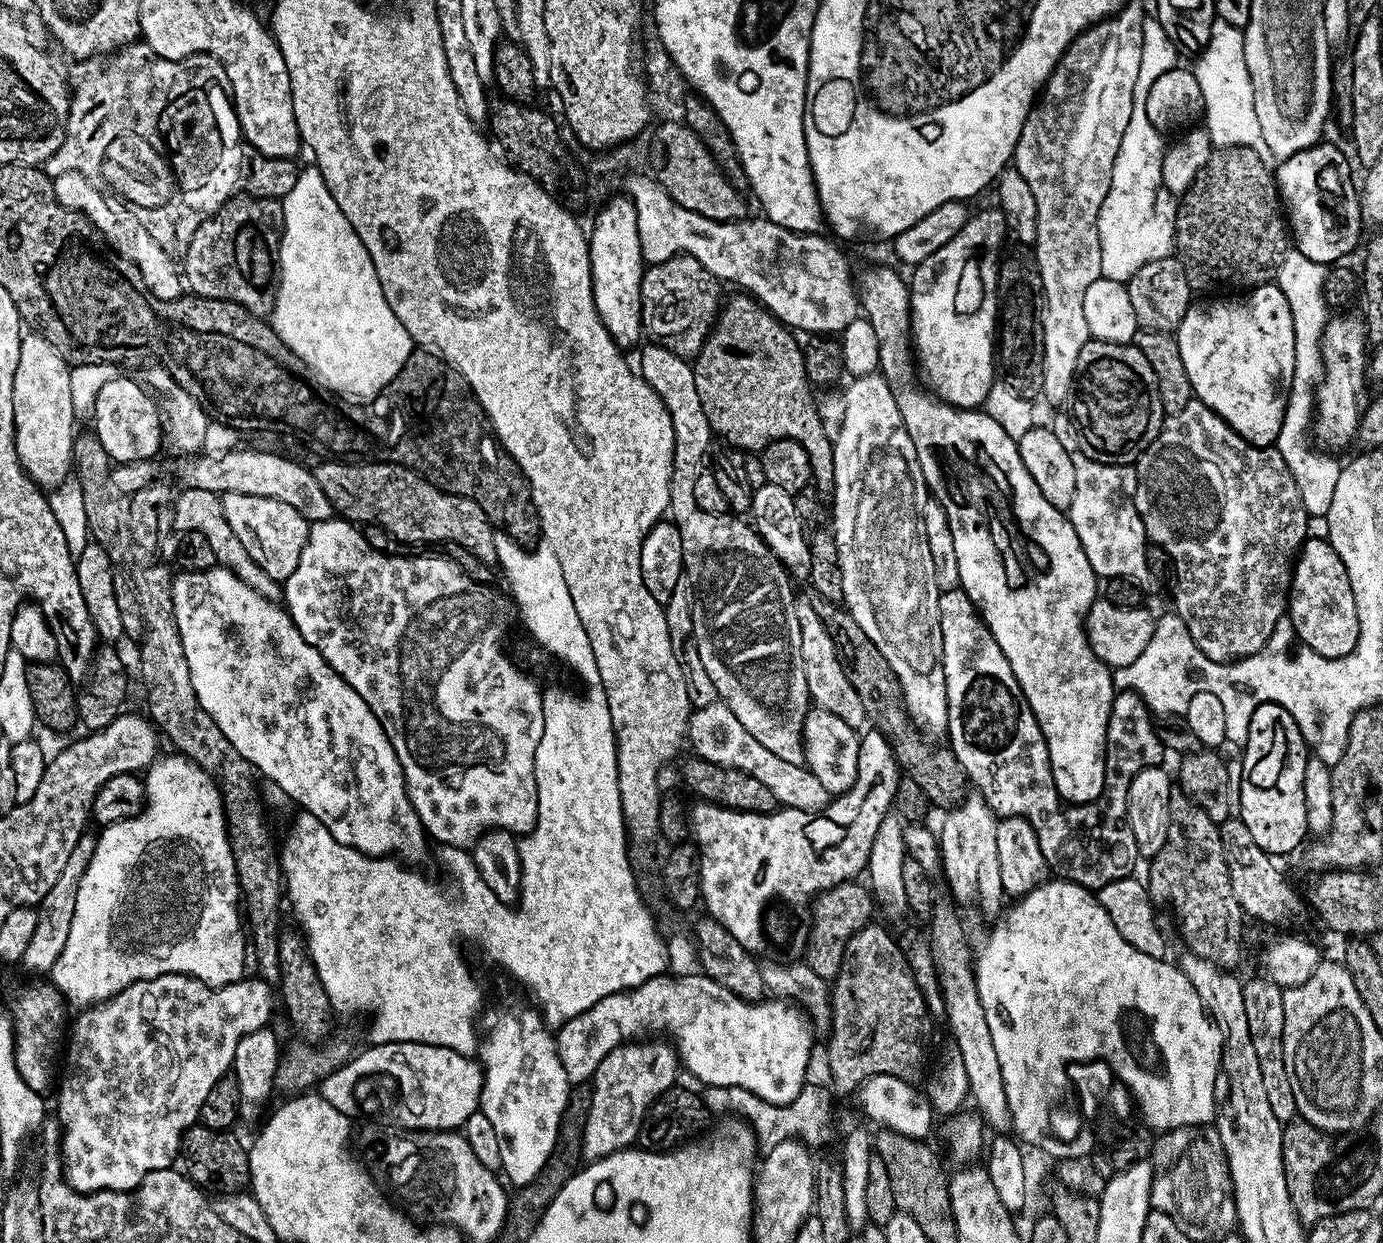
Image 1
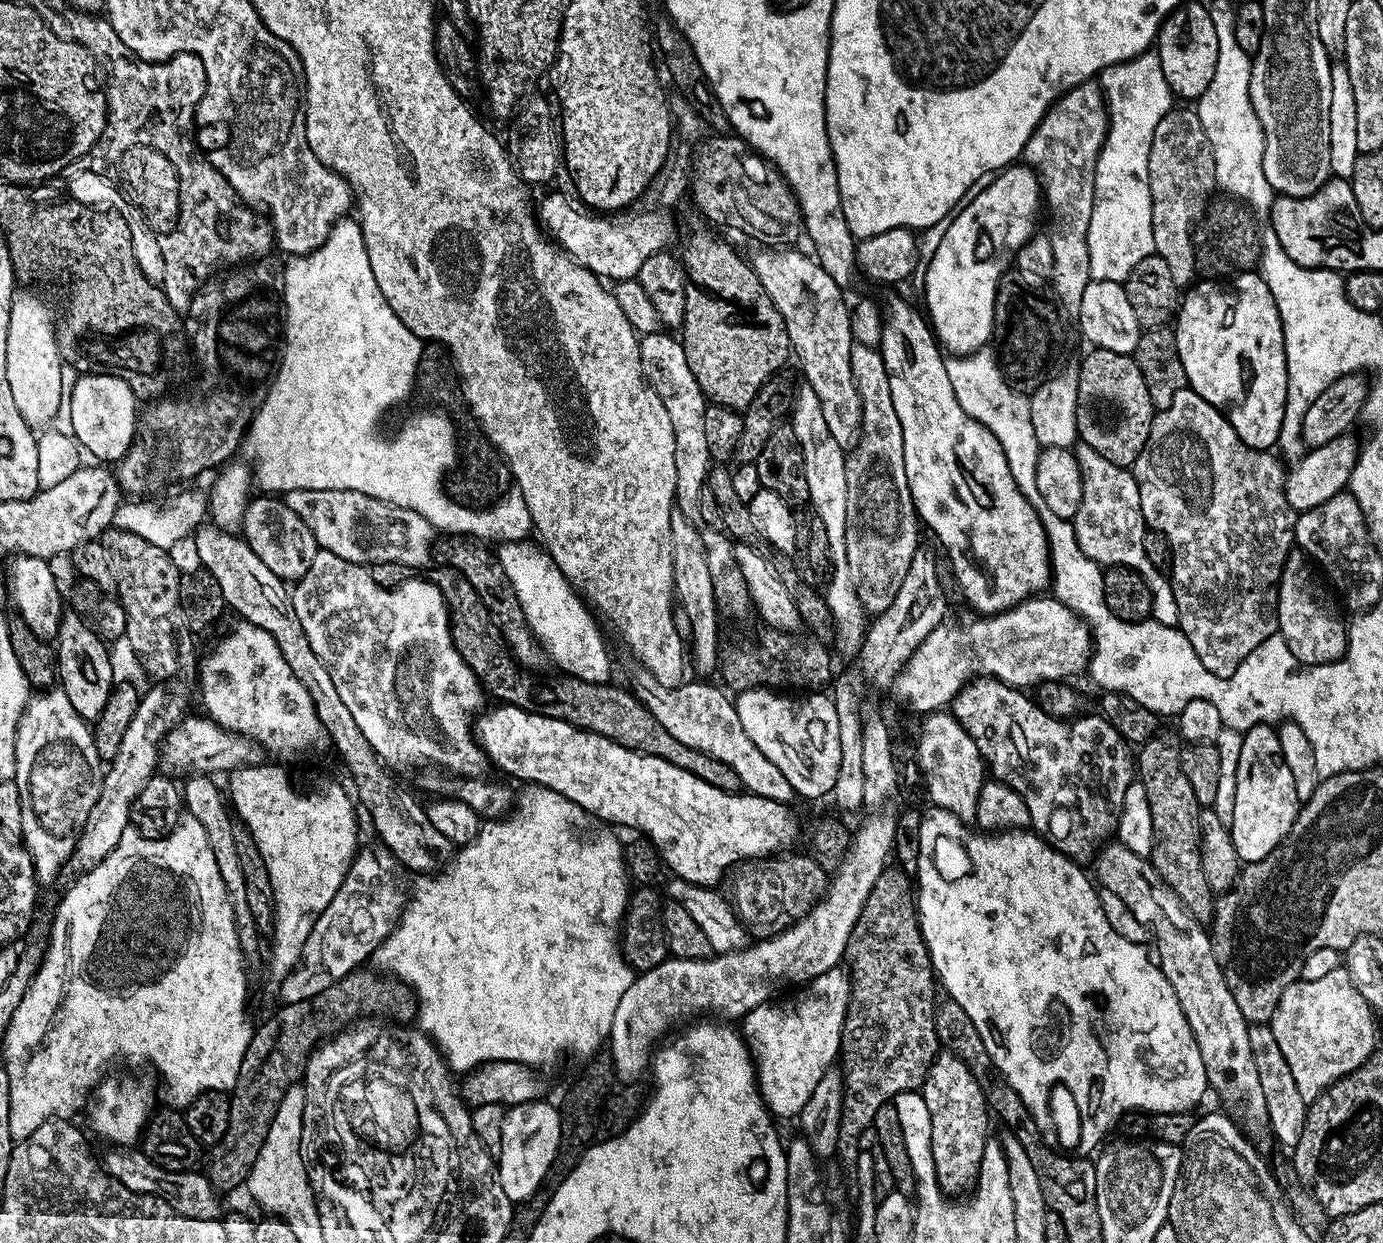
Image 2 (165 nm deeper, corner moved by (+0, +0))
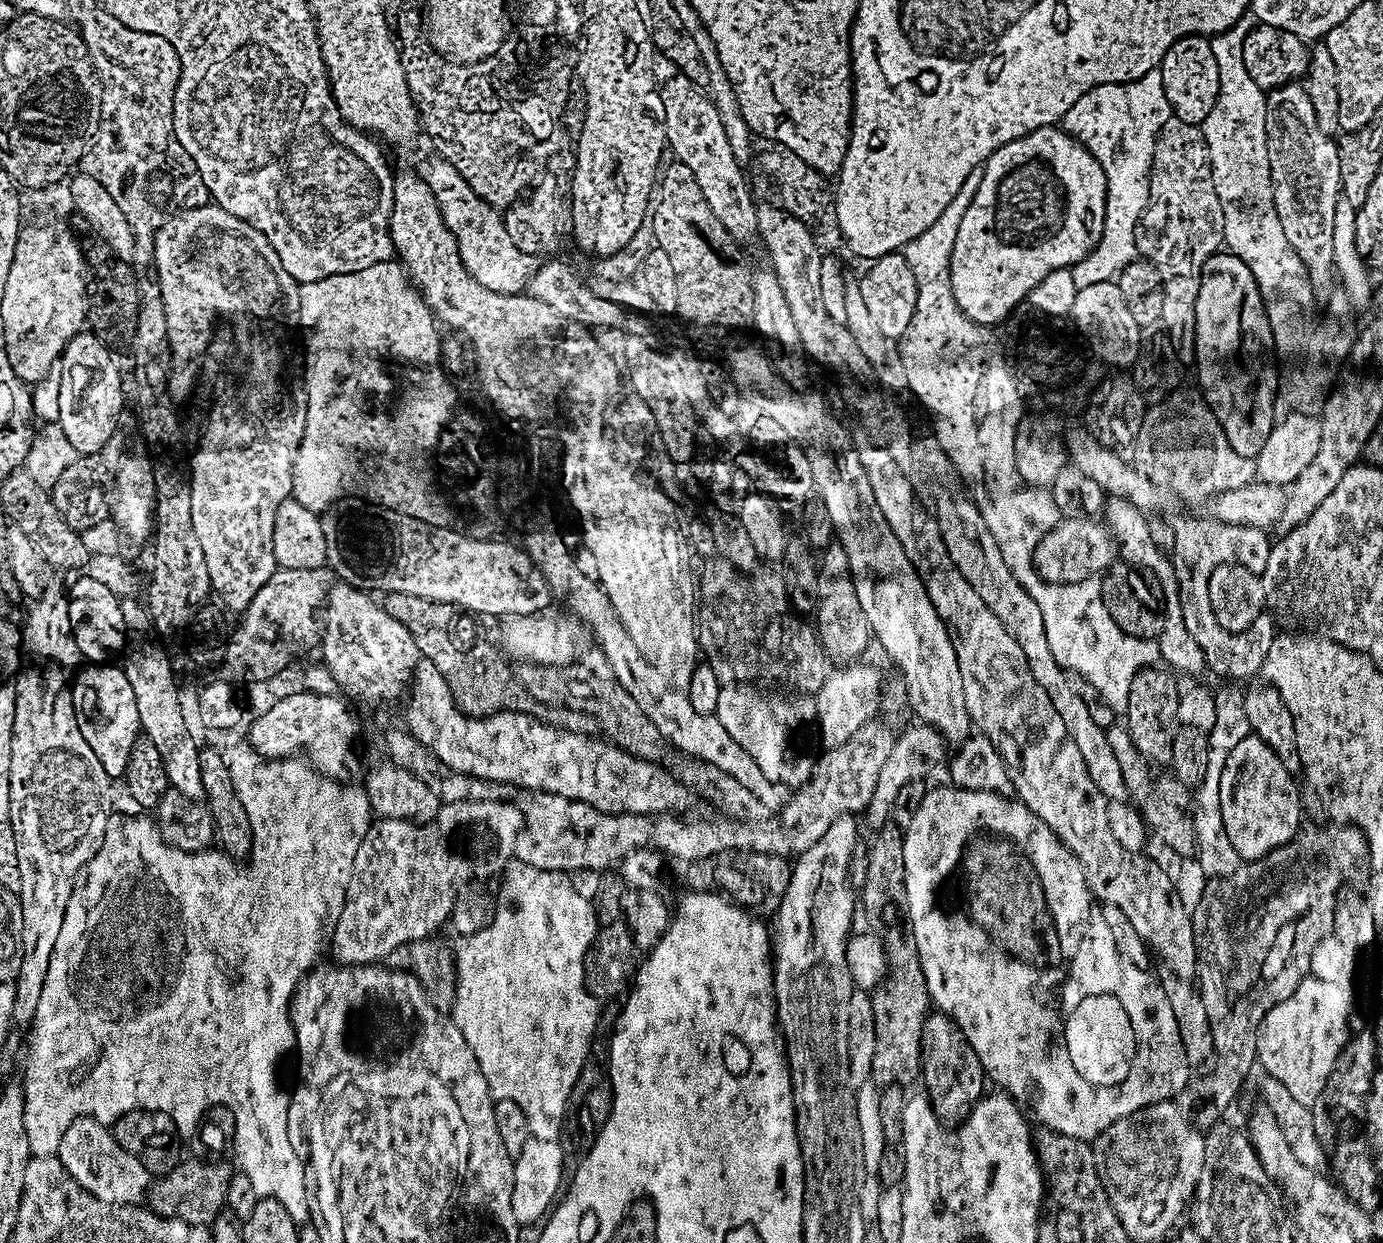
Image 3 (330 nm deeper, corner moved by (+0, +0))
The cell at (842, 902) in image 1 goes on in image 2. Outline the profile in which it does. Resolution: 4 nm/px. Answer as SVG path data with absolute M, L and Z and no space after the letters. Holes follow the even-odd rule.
M788 850L783 854L741 860L727 877L726 896L747 931L767 938L785 932L789 924L807 916L809 910L824 899L829 879L829 873L811 855L799 856L796 850Z

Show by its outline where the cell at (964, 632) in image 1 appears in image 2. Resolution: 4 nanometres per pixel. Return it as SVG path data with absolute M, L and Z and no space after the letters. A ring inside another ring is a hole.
M977 675L953 698L950 711L966 734L974 738L991 775L1022 794L1030 810L1031 827L1073 862L1091 861L1116 831L1126 788L1134 780L1133 749L1128 749L1129 741L1110 726L1105 716L1093 714L1084 720L1084 752L1080 752L1079 730L1071 728L1067 719L1051 716L1026 695L1000 680Z

